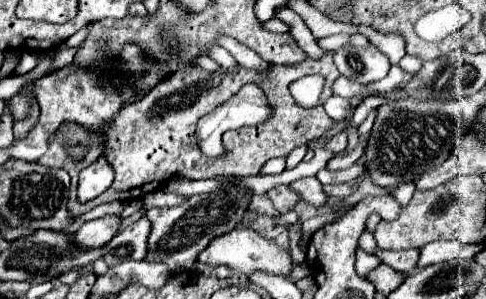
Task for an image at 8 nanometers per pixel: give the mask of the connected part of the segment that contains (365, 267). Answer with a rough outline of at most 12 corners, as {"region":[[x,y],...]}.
{"region":[[356,250],[355,269],[366,277],[381,263],[375,254]]}

